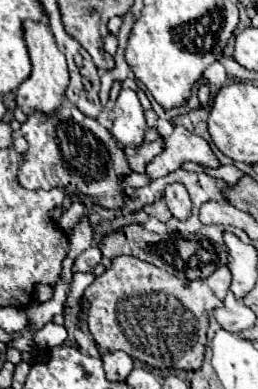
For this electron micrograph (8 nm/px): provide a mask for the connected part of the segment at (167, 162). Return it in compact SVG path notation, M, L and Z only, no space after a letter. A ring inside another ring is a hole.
M176 125L174 133L168 137L162 137L162 141L164 141L162 157L158 157L146 165L144 173L146 173L148 181L152 181L156 177L164 177L170 171L176 171L186 161L194 161L194 163L200 163L206 167L220 165L216 155L212 153L210 145L202 137L190 133L182 125Z

